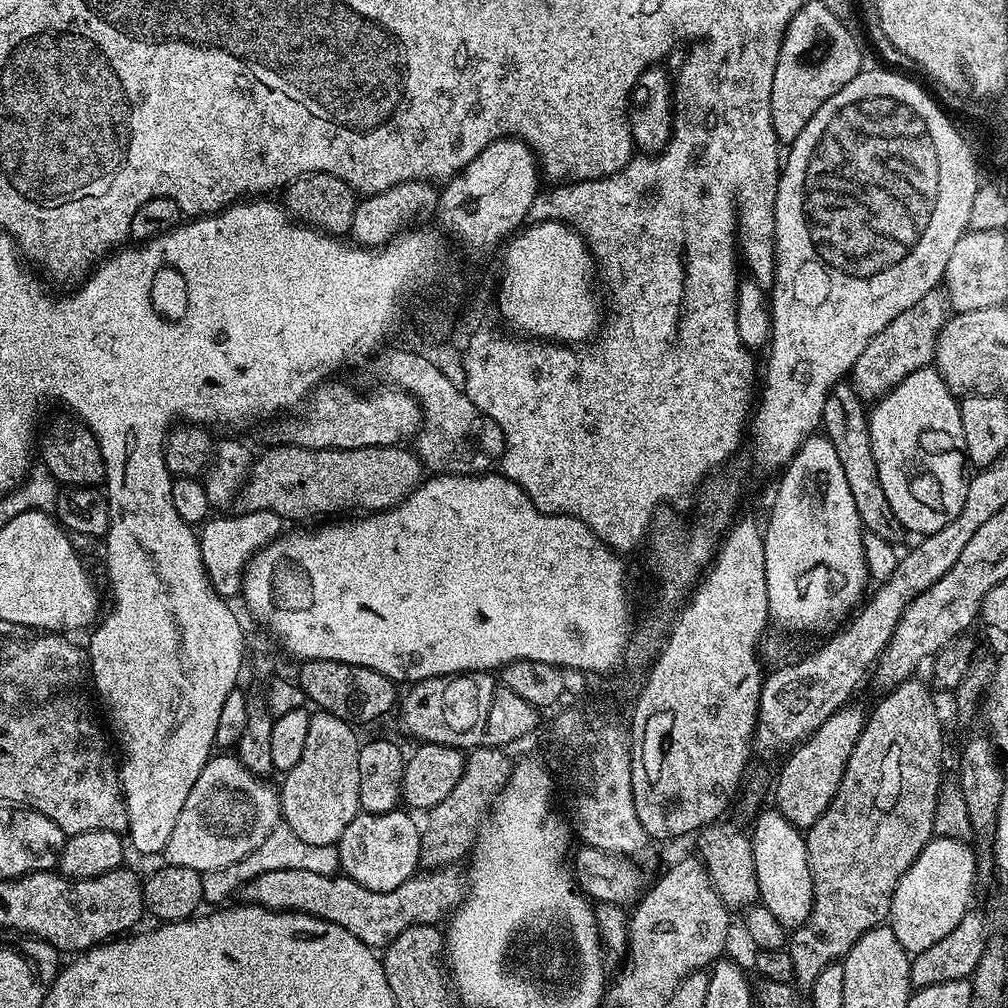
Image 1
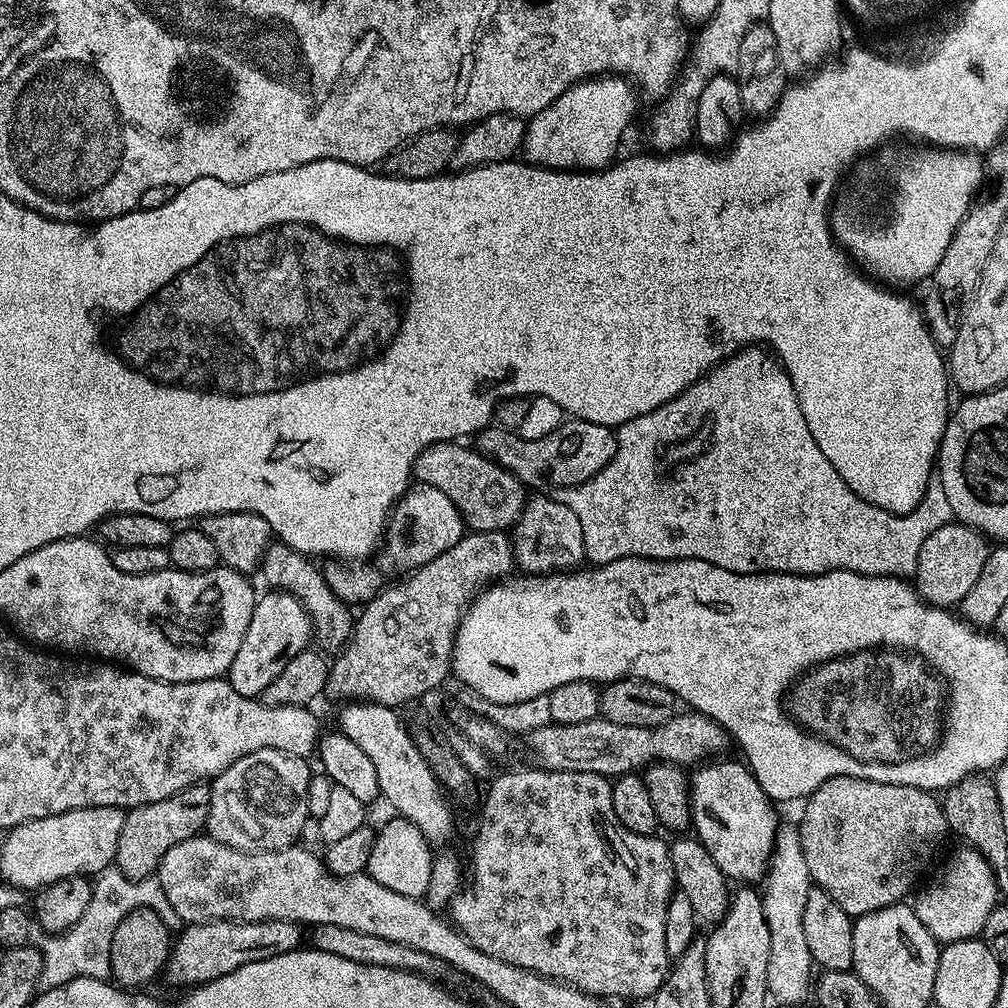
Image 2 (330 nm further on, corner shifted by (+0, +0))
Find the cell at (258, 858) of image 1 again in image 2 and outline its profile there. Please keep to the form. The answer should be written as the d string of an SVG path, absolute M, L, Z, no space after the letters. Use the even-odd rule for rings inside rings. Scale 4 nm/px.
M109 866L96 873L92 880L90 903L82 913L82 918L74 922L64 932L41 935L38 951L40 953L41 989L57 988L74 978L94 978L108 980L110 970L110 938L114 938L114 930L118 930L118 922L130 914L135 908L149 908L162 918L169 930L181 927L178 914L174 914L174 906L170 906L170 898L162 890L159 879L131 880L126 878L115 866Z

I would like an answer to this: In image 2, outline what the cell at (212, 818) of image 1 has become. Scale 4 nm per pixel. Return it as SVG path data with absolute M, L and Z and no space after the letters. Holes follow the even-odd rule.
M267 748L246 754L211 781L207 835L243 852L277 852L297 843L308 820L308 791L312 788L309 761Z

